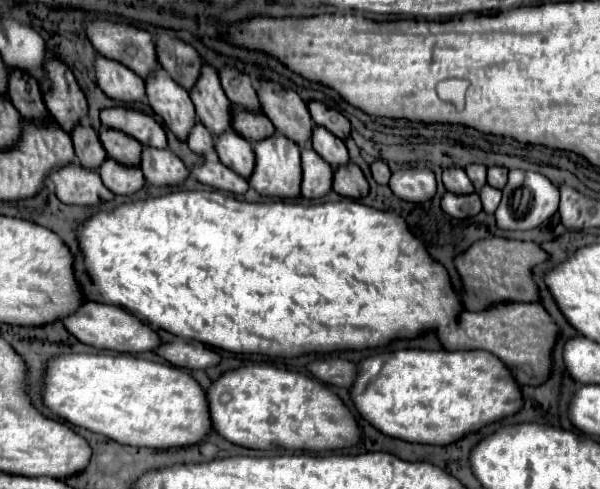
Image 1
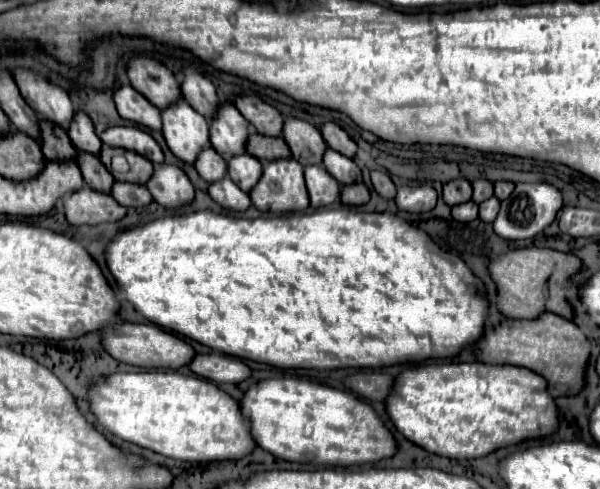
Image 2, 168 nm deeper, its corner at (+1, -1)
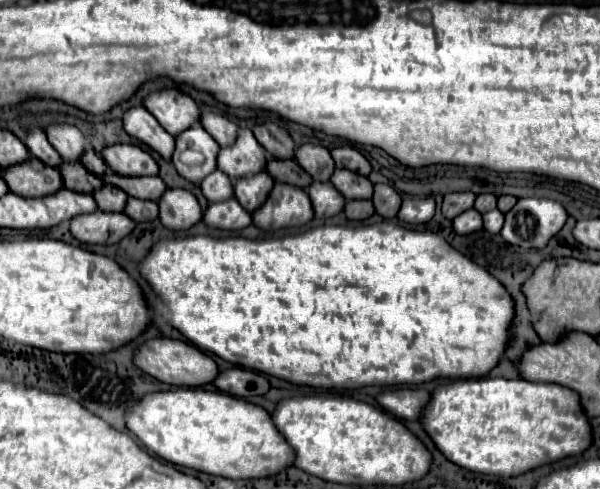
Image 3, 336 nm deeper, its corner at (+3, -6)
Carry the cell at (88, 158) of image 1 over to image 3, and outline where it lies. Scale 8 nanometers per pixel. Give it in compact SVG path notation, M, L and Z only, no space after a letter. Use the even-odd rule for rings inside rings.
M104 184L100 190L94 190L92 196L98 204L98 210L104 210L104 212L122 212L126 198L128 198L128 194L124 194L124 190L110 186L110 184Z

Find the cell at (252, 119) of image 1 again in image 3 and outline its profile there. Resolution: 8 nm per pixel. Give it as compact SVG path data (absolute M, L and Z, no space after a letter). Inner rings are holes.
M270 158L266 162L266 172L272 174L272 178L286 182L286 184L294 184L300 188L308 188L312 182L312 176L306 174L294 160L276 160Z

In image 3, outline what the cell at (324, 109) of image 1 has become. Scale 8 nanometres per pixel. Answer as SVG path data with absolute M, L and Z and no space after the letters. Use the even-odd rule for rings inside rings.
M352 146L334 148L332 150L332 158L334 158L338 168L346 168L346 170L358 172L362 176L368 176L368 172L370 172L370 162Z

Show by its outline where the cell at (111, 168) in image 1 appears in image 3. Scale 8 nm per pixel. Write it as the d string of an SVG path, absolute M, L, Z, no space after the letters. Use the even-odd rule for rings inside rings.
M128 198L124 214L128 214L136 222L144 220L154 220L158 216L158 204L152 200L138 200L138 198Z

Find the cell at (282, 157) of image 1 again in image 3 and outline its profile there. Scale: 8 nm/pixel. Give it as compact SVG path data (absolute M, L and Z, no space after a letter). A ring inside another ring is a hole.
M274 182L266 202L252 214L252 222L262 230L278 230L288 226L302 226L312 216L314 210L306 190Z

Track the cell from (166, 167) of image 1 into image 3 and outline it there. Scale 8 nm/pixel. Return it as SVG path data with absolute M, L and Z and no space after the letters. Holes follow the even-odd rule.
M168 188L160 200L160 222L170 230L188 230L202 218L202 210L192 192L184 188Z

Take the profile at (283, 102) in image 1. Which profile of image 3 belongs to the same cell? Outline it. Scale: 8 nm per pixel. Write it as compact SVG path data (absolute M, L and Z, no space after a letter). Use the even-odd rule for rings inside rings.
M302 144L294 152L294 160L318 182L328 182L334 172L334 160L330 152L320 144Z

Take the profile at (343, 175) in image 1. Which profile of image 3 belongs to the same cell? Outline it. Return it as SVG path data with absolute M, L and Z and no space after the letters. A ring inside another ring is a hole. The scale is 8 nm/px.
M348 200L344 214L348 216L348 220L366 220L374 214L374 206L370 200Z

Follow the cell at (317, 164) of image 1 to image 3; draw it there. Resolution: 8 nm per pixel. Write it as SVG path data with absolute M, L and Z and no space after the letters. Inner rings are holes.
M312 182L308 196L312 200L316 218L330 218L344 208L344 198L330 182Z

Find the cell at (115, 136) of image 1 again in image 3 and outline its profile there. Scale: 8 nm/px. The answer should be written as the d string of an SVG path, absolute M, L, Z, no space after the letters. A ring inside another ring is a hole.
M104 174L102 180L106 184L118 186L132 198L142 200L158 200L166 190L166 184L158 176L120 176L120 174Z

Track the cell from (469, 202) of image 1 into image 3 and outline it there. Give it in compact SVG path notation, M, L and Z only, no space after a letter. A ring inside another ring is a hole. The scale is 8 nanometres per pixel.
M472 208L472 210L456 216L452 222L454 222L454 230L458 234L472 234L482 228L482 214Z

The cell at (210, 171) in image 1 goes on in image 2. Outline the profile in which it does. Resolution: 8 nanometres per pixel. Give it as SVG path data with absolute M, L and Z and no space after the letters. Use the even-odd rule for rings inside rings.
M224 177L222 181L216 181L210 185L208 195L224 209L230 211L246 211L252 203L248 193L244 193L242 189L238 189L238 185L234 185L234 181L230 181L228 177Z

